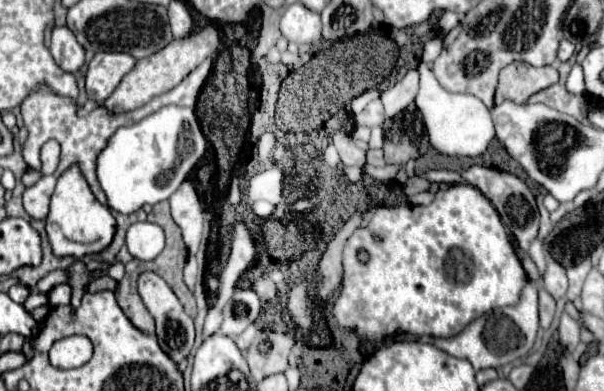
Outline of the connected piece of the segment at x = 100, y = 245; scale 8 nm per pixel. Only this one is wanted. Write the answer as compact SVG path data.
M77 167L67 169L59 181L57 189L51 197L51 211L45 221L45 231L49 245L53 249L55 257L65 257L71 255L75 259L81 259L85 255L95 255L107 249L115 237L117 221L111 215L109 207L101 205L93 193L89 191L89 185L85 183L83 175L77 171Z

